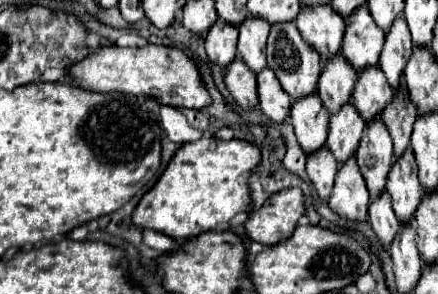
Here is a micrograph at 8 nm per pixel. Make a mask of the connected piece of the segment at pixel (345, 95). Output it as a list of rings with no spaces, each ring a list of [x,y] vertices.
[[[342,53],[334,57],[334,61],[326,61],[318,77],[318,95],[330,113],[336,113],[344,103],[350,101],[356,79],[358,73],[350,69],[350,63],[346,63]]]

